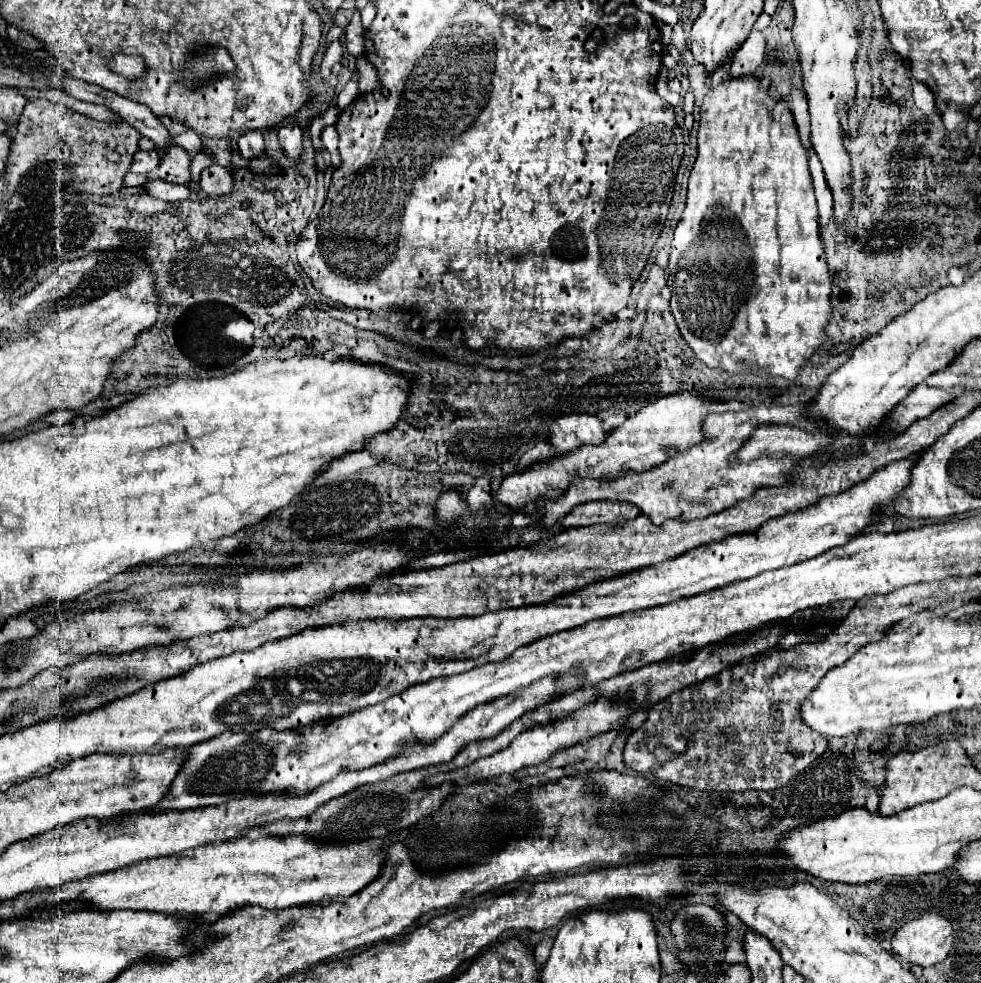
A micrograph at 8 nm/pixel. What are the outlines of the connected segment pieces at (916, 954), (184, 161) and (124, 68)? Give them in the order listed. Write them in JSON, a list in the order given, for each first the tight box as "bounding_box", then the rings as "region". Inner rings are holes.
[{"bounding_box":[892,913,952,967],"region":[[[924,913],[914,921],[908,921],[892,937],[892,951],[920,967],[944,961],[952,945],[952,923],[938,913]]]},{"bounding_box":[158,147,192,183],"region":[[[170,147],[160,163],[158,177],[168,183],[190,183],[192,171],[190,171],[190,153],[182,147]]]},{"bounding_box":[112,55,144,79],"region":[[[116,55],[112,59],[112,71],[128,79],[138,79],[144,77],[144,61],[132,55]]]}]

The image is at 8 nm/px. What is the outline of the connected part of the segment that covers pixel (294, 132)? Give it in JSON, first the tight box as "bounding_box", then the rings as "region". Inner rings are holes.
{"bounding_box":[278,125,302,163],"region":[[[282,125],[278,129],[278,139],[280,139],[280,145],[282,145],[286,157],[294,163],[300,161],[300,157],[302,157],[302,129],[292,127],[292,125]]]}

